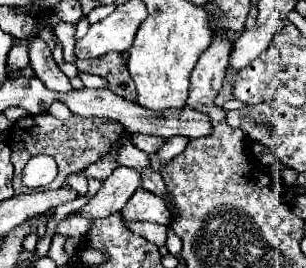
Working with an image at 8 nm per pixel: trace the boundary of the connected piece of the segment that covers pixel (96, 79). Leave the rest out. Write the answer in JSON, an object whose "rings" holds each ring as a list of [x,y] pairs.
{"rings":[[[79,74],[79,78],[83,80],[83,84],[87,88],[109,88],[107,80],[101,80],[101,76],[93,76],[93,74]]]}

